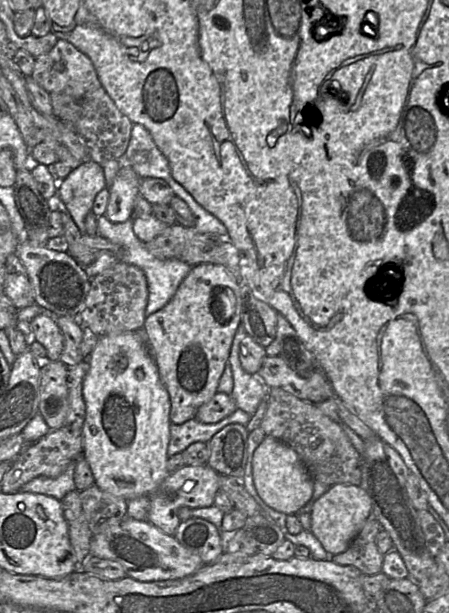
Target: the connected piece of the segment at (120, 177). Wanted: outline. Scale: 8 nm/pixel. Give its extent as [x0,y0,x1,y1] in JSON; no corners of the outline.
[106,161,140,223]

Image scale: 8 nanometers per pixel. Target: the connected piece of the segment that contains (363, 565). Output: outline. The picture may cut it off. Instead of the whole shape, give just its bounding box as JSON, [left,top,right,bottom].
[331,513,384,575]

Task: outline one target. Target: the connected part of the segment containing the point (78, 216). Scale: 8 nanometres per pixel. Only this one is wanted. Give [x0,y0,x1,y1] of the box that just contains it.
[54,159,105,234]

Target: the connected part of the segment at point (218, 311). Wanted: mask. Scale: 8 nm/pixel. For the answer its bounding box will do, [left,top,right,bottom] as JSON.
[145,263,240,423]

